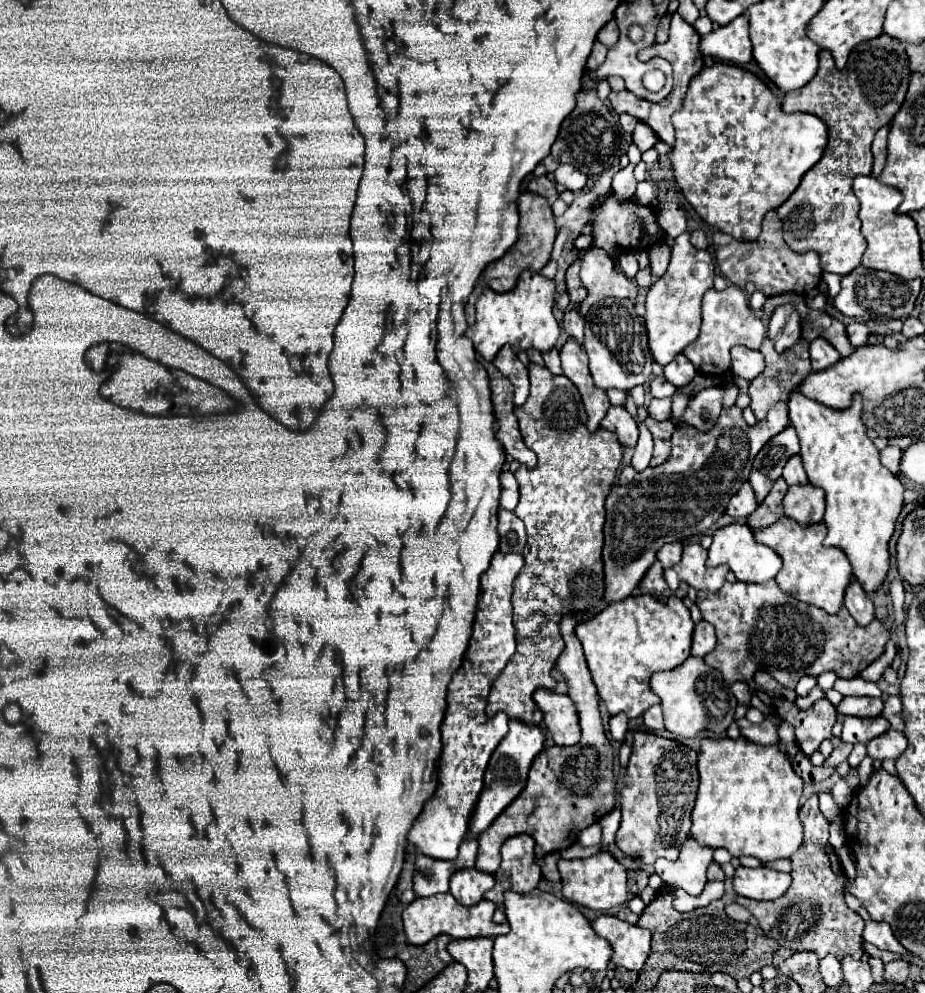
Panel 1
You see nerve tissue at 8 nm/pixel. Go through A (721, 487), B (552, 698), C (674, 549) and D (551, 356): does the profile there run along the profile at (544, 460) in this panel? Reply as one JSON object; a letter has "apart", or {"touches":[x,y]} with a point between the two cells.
{"A":{"touches":[604,541]},"B":{"touches":[536,702]},"C":"apart","D":{"touches":[551,371]}}

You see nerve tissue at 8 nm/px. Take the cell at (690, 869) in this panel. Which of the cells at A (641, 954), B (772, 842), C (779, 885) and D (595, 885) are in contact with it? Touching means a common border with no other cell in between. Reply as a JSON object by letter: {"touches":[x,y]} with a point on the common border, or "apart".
{"A":"apart","B":{"touches":[699,842]},"C":"apart","D":"apart"}

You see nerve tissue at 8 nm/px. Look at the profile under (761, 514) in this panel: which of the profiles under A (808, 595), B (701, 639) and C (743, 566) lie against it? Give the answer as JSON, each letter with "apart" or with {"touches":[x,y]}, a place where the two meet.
{"A":{"touches":[768,526]},"B":"apart","C":{"touches":[747,525]}}

